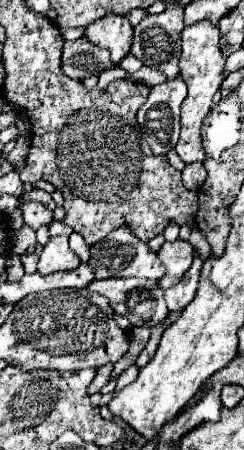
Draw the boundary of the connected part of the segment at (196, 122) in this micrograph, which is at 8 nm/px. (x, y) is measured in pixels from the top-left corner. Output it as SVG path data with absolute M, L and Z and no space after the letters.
M194 23L190 27L184 27L182 31L182 55L180 55L180 75L184 83L188 85L188 95L182 103L180 111L180 139L176 143L176 153L184 163L192 161L204 161L204 151L202 151L202 123L206 115L212 109L212 97L220 89L220 83L224 81L224 65L226 57L222 55L222 45L220 45L220 29L214 23Z

